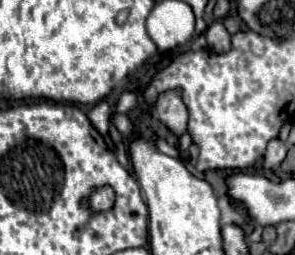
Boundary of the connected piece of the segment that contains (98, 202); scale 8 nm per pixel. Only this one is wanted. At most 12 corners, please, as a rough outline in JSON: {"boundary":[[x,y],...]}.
{"boundary":[[110,187],[96,189],[88,203],[94,211],[106,211],[114,203]]}

